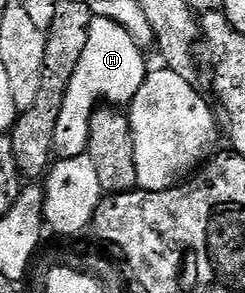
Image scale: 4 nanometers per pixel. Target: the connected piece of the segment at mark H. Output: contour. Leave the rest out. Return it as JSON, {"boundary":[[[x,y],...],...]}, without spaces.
{"boundary":[[[94,16],[89,23],[83,53],[72,72],[71,82],[64,92],[63,104],[59,110],[52,139],[53,153],[58,159],[71,159],[86,153],[90,118],[98,104],[125,106],[132,101],[149,71],[144,56],[144,51],[125,27],[119,26],[113,19]]]}

